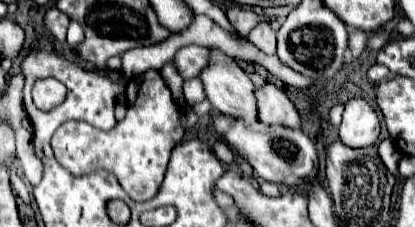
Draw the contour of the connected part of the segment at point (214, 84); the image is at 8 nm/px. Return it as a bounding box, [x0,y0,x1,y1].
[200,47,256,123]

